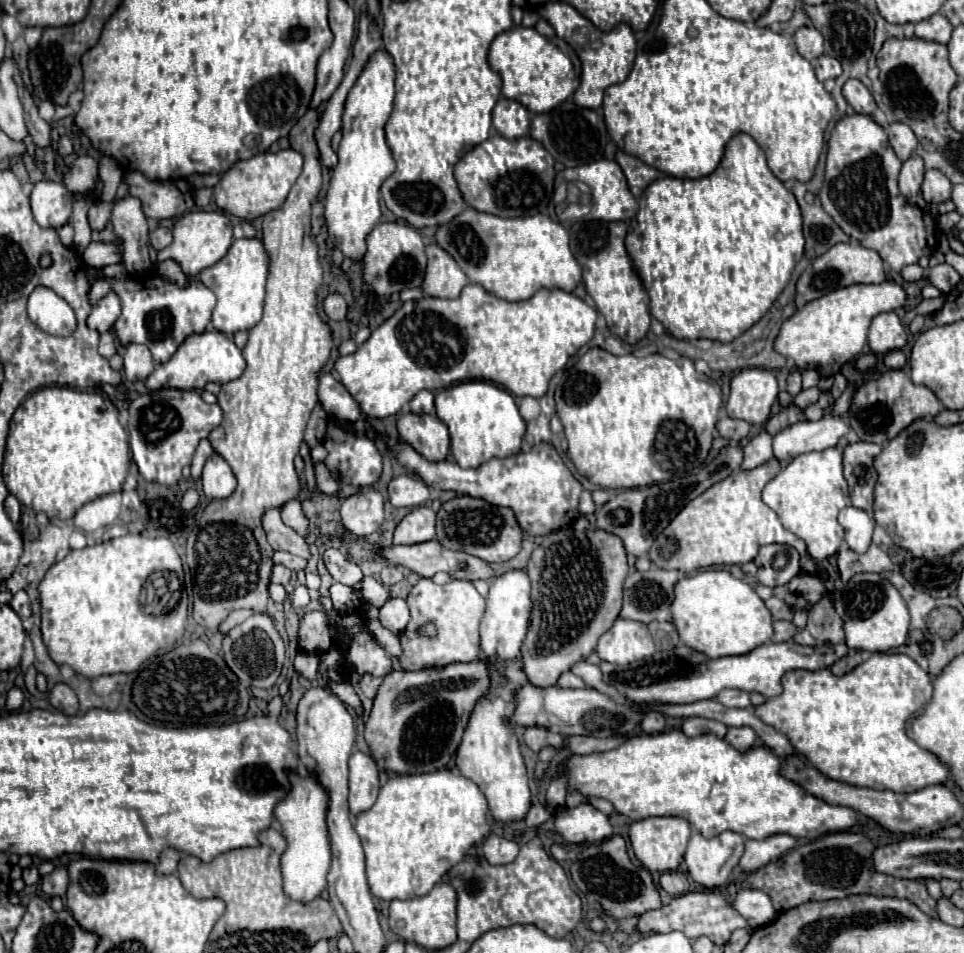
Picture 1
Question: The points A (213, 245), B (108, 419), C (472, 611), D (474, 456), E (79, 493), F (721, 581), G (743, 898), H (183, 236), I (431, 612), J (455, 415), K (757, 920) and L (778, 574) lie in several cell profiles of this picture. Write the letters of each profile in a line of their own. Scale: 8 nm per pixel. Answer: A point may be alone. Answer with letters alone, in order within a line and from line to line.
A H
B E
C I
D J
F
G K
L

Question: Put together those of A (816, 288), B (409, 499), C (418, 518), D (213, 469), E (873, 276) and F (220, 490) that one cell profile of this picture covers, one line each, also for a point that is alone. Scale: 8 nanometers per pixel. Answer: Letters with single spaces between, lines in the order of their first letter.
A E
B
C
D F

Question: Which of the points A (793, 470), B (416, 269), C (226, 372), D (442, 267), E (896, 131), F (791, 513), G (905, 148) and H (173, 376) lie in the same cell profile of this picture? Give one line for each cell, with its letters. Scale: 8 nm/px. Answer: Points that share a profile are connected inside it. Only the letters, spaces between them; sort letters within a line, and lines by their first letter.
A F
B
C H
D
E G

